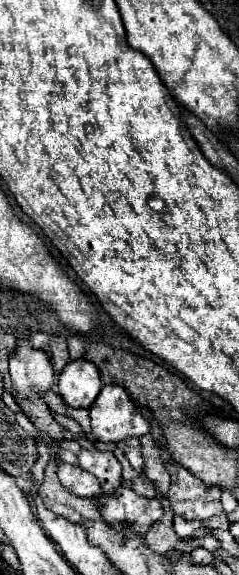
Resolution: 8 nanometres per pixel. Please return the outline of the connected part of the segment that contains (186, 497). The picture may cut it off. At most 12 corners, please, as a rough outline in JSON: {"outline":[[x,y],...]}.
{"outline":[[166,462],[166,498],[176,516],[208,520],[222,512],[220,486]]}

